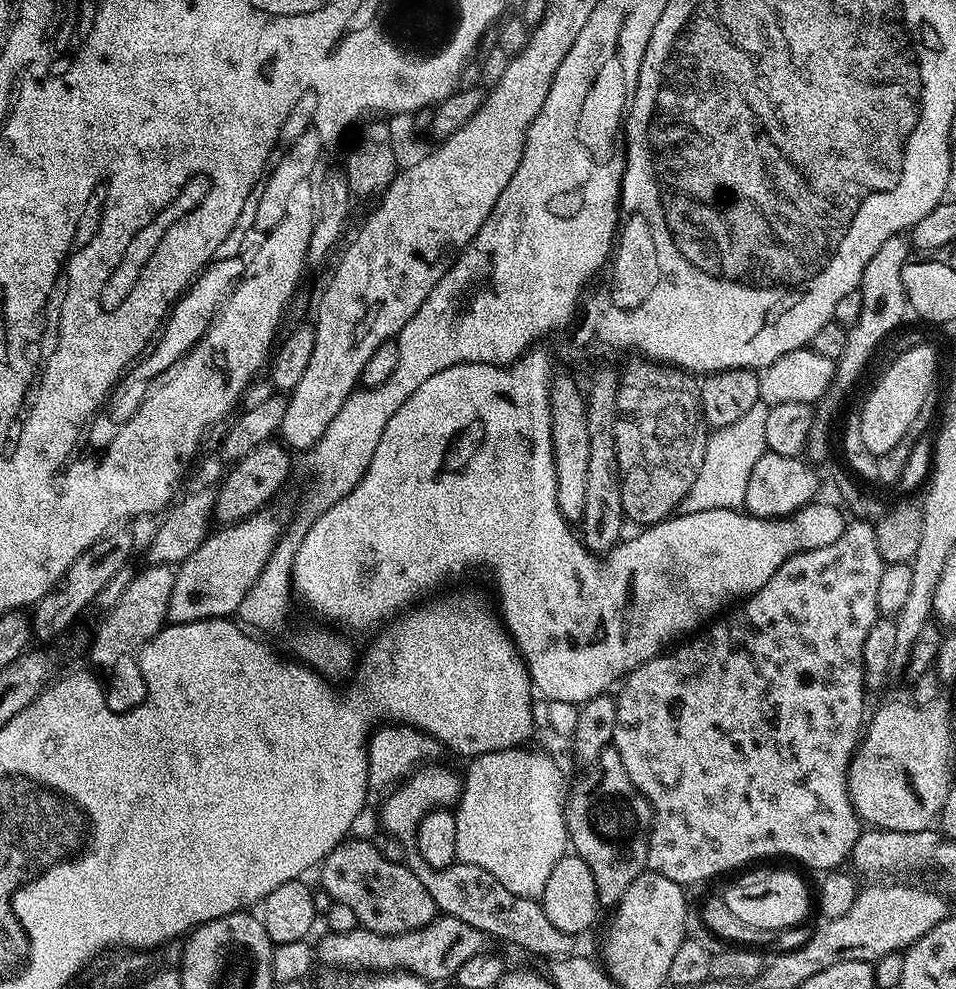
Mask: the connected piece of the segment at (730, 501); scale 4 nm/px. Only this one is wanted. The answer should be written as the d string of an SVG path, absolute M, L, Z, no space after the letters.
M761 402L754 406L752 415L738 418L734 426L717 428L706 442L706 458L702 458L702 470L698 470L698 478L694 486L690 486L690 494L686 494L682 505L685 513L702 510L722 510L723 508L744 508L746 498L746 482L750 482L758 458L768 451L766 446L766 414L769 405Z

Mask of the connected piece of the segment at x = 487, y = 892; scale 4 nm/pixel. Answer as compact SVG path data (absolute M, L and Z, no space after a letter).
M417 852L411 853L405 864L414 878L418 878L426 890L435 894L436 907L445 916L458 918L458 922L467 922L474 930L482 930L493 941L505 940L524 952L533 952L536 956L559 958L573 951L573 937L568 936L558 926L546 918L544 907L539 900L522 898L518 894L510 894L498 878L486 874L478 866L455 863L448 868L431 868Z

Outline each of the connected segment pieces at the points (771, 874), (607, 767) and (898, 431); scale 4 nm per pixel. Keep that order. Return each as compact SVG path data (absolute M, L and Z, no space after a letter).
M760 868L757 872L745 871L728 889L722 892L726 906L742 922L780 934L783 928L792 928L808 916L808 888L796 872L784 868Z
M611 746L605 747L604 751L601 752L600 755L596 757L596 761L594 761L593 764L587 765L587 767L585 767L583 771L584 773L582 773L581 776L578 777L577 780L573 782L573 784L571 781L570 787L567 789L566 792L564 817L566 818L566 826L568 827L568 843L570 845L571 851L575 853L575 855L580 856L582 858L582 862L586 862L586 866L590 866L590 874L594 874L594 886L598 886L598 898L600 899L601 909L608 910L609 908L609 910L612 910L615 909L616 906L620 903L622 894L626 894L626 890L630 890L630 886L632 885L632 883L634 883L634 881L636 881L636 879L639 878L640 875L644 873L648 867L648 835L650 835L652 832L652 806L651 804L649 804L648 799L646 799L644 795L642 795L642 793L639 792L638 789L636 789L636 787L634 786L634 782L630 782L630 774L626 774L626 766L622 766L622 758L618 758L618 754L616 753L615 748Z
M921 342L912 348L905 348L901 355L880 376L880 381L872 388L872 393L864 400L864 408L859 409L861 416L862 441L870 454L877 458L894 449L908 436L910 426L917 417L926 394L934 389L936 383L936 352Z

